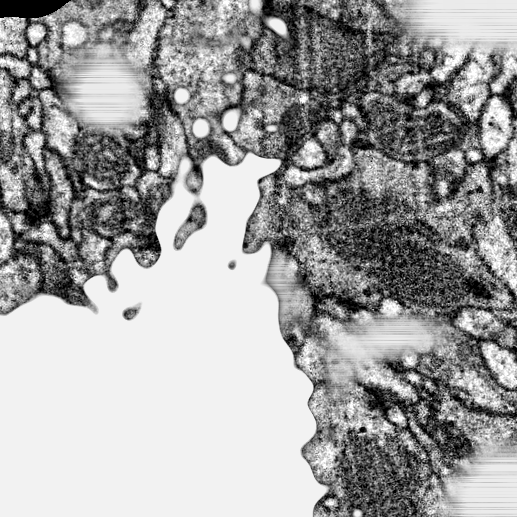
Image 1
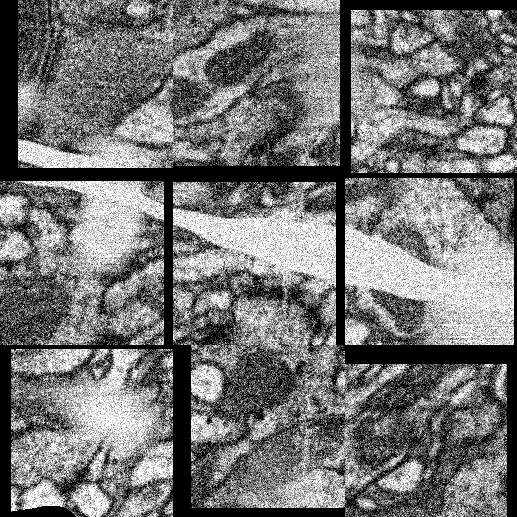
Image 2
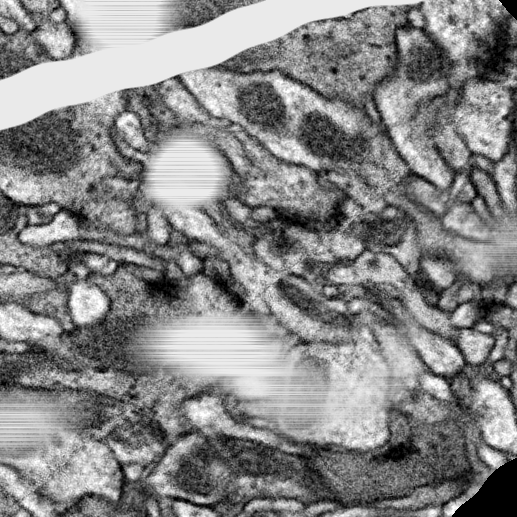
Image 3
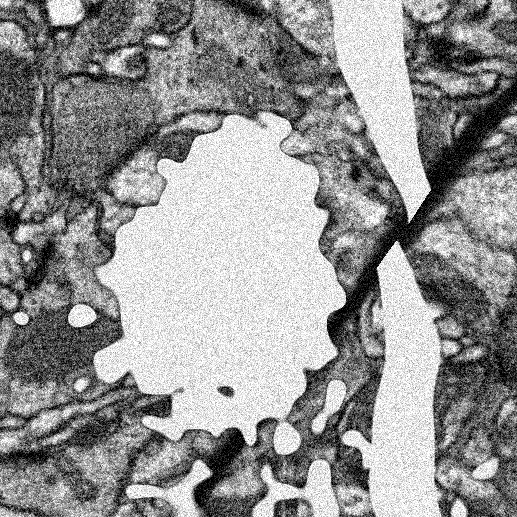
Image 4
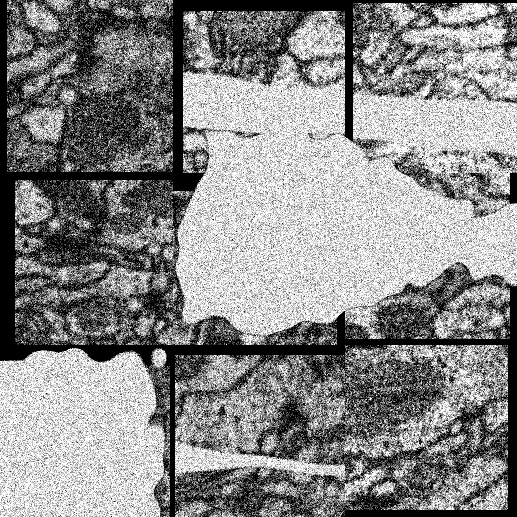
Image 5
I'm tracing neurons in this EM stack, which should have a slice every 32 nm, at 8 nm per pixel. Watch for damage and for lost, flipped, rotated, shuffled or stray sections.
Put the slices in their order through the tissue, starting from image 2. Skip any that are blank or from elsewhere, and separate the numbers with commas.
2, 3, 5, 4, 1

